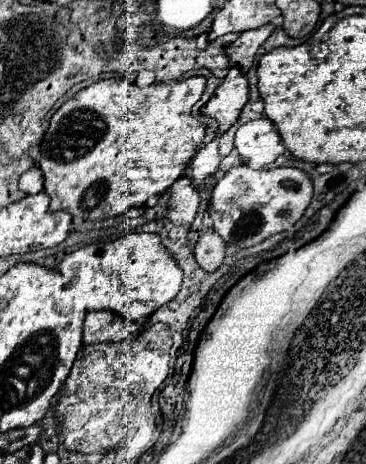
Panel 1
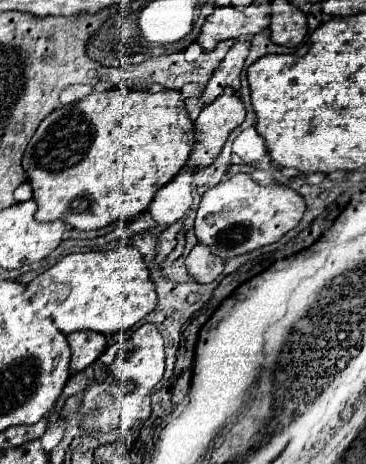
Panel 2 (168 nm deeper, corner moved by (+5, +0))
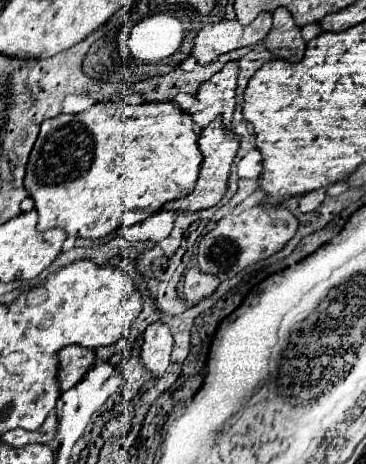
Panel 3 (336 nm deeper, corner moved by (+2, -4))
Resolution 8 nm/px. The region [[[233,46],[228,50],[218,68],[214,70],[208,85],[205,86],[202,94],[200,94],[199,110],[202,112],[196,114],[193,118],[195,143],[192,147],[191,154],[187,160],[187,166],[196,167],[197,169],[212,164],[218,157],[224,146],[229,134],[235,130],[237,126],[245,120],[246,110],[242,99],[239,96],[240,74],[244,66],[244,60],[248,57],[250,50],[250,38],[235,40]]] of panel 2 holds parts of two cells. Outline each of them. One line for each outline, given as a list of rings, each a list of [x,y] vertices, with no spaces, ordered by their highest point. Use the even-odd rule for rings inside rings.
[[[250,38],[235,40],[233,46],[228,50],[218,68],[214,70],[208,85],[200,94],[200,104],[206,105],[218,98],[225,88],[239,91],[240,74],[244,66],[244,60],[248,57],[250,50]]]
[[[227,87],[214,101],[200,106],[199,110],[202,109],[202,112],[198,114],[198,118],[196,114],[193,118],[195,143],[187,160],[187,166],[199,169],[214,162],[232,130],[235,130],[237,126],[245,121],[246,110],[242,103],[239,91]]]

